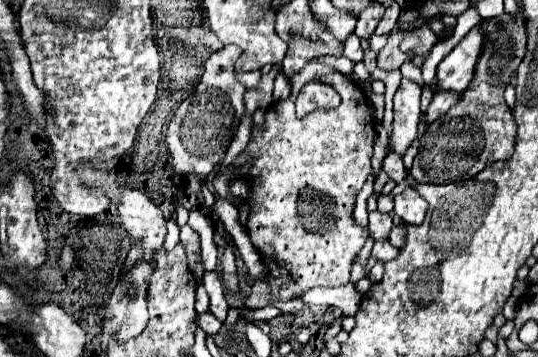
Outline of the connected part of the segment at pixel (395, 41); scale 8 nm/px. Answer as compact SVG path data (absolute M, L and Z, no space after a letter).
M403 29L403 31L399 31L399 33L393 33L391 37L389 37L389 41L387 41L387 45L377 53L377 65L381 67L381 69L399 69L399 65L401 63L405 63L405 61L411 61L411 51L401 51L399 49L399 43L405 39L405 35L407 33L411 33L413 29Z

